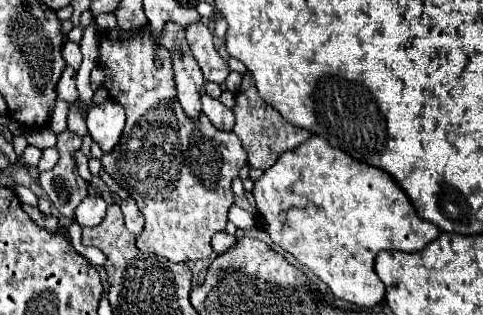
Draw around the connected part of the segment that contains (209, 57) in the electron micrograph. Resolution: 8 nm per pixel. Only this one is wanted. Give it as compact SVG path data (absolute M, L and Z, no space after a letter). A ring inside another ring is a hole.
M196 22L190 24L186 30L186 40L190 44L190 50L194 54L194 58L198 60L200 68L206 74L206 80L210 82L224 82L226 76L230 74L230 68L226 64L226 60L220 58L220 54L216 52L214 44L212 44L212 34L206 28L204 22Z

